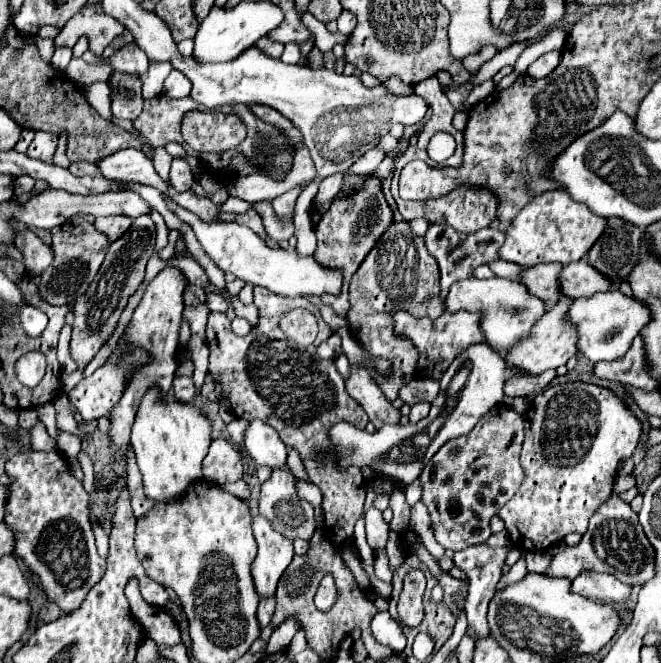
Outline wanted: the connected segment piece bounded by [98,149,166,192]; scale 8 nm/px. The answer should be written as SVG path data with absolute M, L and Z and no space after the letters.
M124 149L120 153L114 153L102 159L98 167L102 169L102 175L106 179L146 183L160 192L166 192L166 183L156 173L152 159L144 155L140 149Z

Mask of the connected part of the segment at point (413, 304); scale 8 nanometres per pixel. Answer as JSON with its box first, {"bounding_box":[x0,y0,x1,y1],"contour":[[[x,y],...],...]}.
{"bounding_box":[346,221,444,401],"contour":[[[406,221],[394,223],[382,237],[380,243],[368,253],[360,269],[354,273],[350,281],[350,311],[346,315],[348,329],[352,337],[364,347],[370,359],[386,359],[390,361],[388,375],[378,373],[372,365],[366,369],[376,385],[382,389],[388,401],[398,397],[398,391],[404,383],[416,377],[418,367],[418,351],[410,339],[404,339],[394,333],[394,313],[400,309],[414,315],[416,319],[430,317],[438,319],[444,311],[444,303],[440,301],[440,271],[436,267],[436,259],[428,255],[424,239],[412,235],[410,225]]]}

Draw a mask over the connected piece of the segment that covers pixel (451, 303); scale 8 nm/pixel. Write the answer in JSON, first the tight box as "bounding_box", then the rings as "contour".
{"bounding_box":[446,279,546,353],"contour":[[[466,279],[460,283],[454,283],[448,299],[446,299],[446,309],[448,311],[476,311],[482,313],[480,319],[480,329],[486,337],[486,343],[496,351],[496,353],[508,353],[524,335],[530,333],[534,323],[546,313],[546,305],[542,299],[532,295],[526,285],[510,281],[510,279]]]}

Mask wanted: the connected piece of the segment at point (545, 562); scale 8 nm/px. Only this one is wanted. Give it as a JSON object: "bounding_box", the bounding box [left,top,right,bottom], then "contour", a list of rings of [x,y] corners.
{"bounding_box":[526,551,552,573],"contour":[[[530,551],[526,553],[526,565],[528,571],[536,571],[536,573],[544,573],[544,569],[548,569],[552,555],[548,551]]]}

